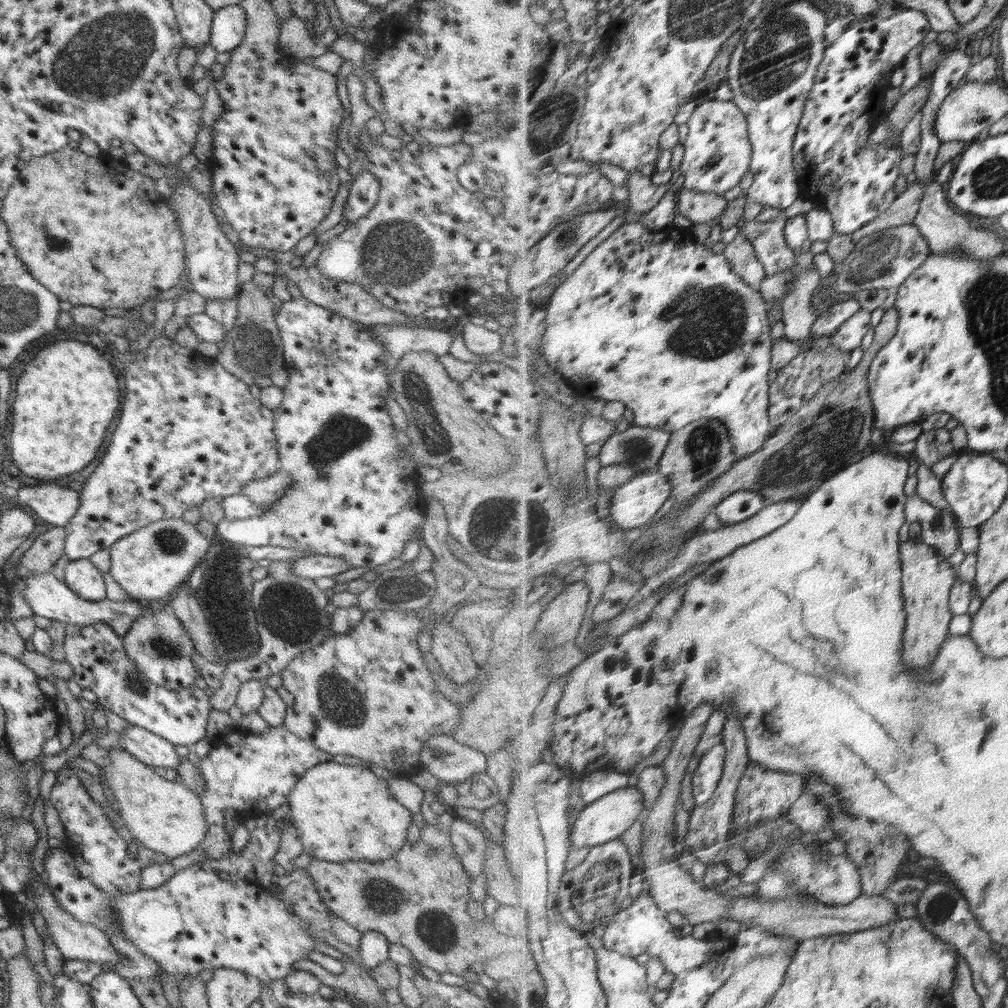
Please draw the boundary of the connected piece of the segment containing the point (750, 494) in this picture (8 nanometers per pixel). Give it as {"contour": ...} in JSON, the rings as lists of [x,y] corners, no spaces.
{"contour":[[[741,490],[715,510],[724,526],[735,525],[758,514],[767,504],[768,499],[753,490]]]}

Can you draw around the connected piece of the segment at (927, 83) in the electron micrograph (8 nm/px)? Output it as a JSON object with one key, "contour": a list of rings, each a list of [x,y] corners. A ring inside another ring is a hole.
{"contour":[[[933,75],[910,90],[906,96],[900,98],[898,105],[889,115],[889,124],[894,131],[903,131],[918,112],[923,112],[927,106],[933,89]]]}

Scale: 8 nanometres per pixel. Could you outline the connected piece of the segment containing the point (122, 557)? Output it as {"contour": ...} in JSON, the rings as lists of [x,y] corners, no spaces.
{"contour":[[[182,517],[149,522],[109,546],[112,564],[109,573],[131,600],[164,600],[186,584],[190,573],[206,556],[210,543],[199,525],[192,525]]]}

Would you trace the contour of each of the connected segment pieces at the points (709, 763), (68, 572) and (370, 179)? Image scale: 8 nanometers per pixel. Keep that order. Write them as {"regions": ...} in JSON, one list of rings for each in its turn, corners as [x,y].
{"regions":[[[[722,742],[710,749],[700,760],[691,778],[693,792],[699,806],[710,801],[719,789],[720,781],[723,780],[725,773],[727,754],[727,746]]],[[[90,559],[73,560],[66,565],[64,585],[74,591],[76,596],[90,602],[107,599],[102,573],[94,567]]],[[[362,170],[349,187],[349,195],[343,208],[343,220],[352,223],[366,216],[377,203],[379,192],[380,184],[376,177]]]]}

